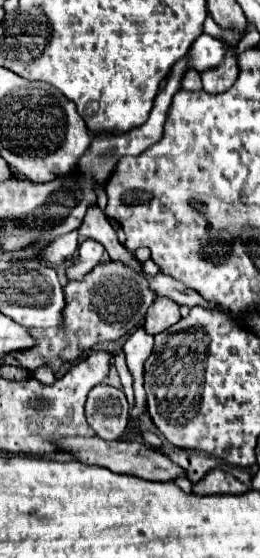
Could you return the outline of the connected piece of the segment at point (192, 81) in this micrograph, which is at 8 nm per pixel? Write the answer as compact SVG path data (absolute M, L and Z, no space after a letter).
M188 70L184 74L184 80L182 80L182 88L184 90L202 90L202 82L200 82L200 74L196 70Z

